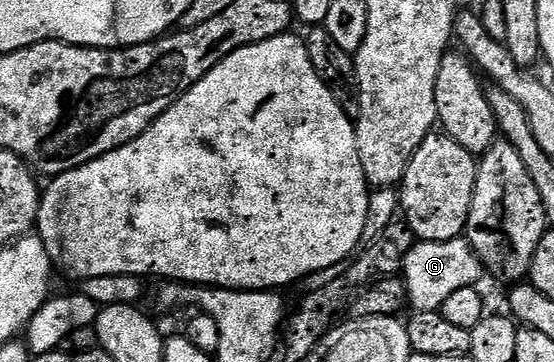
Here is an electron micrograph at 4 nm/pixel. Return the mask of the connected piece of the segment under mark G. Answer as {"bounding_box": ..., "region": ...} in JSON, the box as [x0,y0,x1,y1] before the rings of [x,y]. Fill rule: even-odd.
{"bounding_box":[403,236,485,313],"region":[[[464,236],[450,241],[417,241],[411,255],[407,255],[403,270],[410,306],[418,313],[438,312],[443,307],[443,299],[459,291],[459,287],[476,286],[482,275],[485,268]]]}

